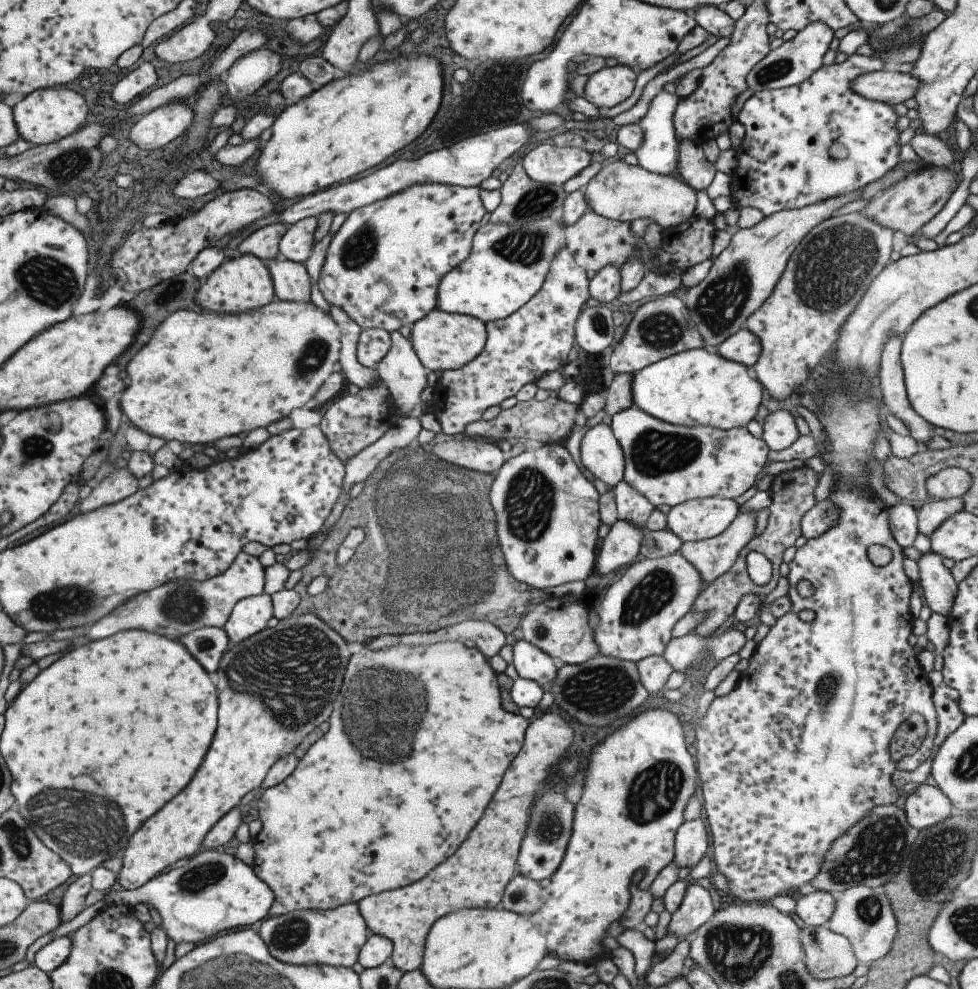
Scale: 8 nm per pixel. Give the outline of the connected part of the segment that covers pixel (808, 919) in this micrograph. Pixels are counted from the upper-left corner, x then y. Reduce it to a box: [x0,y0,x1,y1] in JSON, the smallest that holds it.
[795,891,835,926]

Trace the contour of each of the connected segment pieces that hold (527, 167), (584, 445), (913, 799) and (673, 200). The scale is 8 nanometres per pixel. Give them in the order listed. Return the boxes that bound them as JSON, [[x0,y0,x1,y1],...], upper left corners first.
[[521,144,590,185],[579,423,623,488],[903,783,954,830],[583,160,696,229]]

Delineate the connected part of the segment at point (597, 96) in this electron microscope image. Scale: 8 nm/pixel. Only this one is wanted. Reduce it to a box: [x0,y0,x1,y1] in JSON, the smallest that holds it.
[582,64,637,108]

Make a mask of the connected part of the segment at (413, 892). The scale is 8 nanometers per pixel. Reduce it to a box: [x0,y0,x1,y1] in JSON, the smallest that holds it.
[358,710,573,973]

